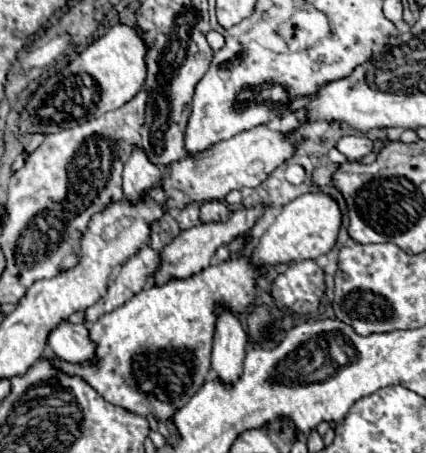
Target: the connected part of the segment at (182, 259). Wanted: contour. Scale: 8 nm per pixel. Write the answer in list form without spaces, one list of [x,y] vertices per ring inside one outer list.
[[[258,203],[258,205],[254,205],[254,207],[238,209],[238,211],[230,213],[228,221],[224,221],[224,223],[202,223],[202,225],[196,225],[196,227],[192,227],[192,229],[182,231],[170,245],[166,245],[166,247],[160,251],[160,255],[162,255],[162,265],[160,265],[160,269],[154,273],[152,283],[166,283],[166,281],[168,281],[168,275],[170,275],[170,279],[172,279],[172,277],[176,277],[176,279],[186,279],[186,277],[190,277],[190,275],[194,275],[194,273],[206,269],[206,267],[210,265],[212,255],[216,253],[216,249],[218,249],[220,245],[228,245],[228,243],[234,241],[238,235],[248,233],[248,231],[254,227],[254,223],[256,223],[266,211],[268,211],[268,207],[262,205],[262,203]]]

